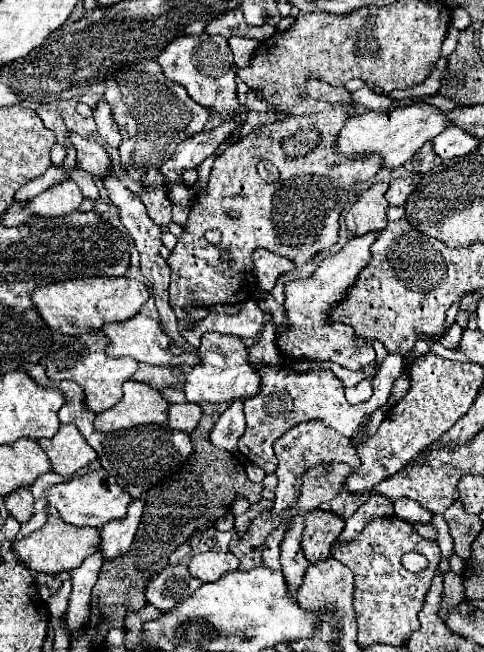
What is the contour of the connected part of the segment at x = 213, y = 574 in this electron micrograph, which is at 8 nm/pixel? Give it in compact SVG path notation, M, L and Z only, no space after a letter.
M203 552L195 554L189 560L189 572L195 578L201 578L203 582L215 582L225 572L235 570L239 566L239 560L231 552Z

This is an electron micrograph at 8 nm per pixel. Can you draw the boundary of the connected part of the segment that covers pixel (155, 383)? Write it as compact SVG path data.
M139 364L139 370L133 374L133 380L145 382L155 390L167 388L167 386L179 386L183 388L185 374L175 374L173 368L167 366L149 366L149 364Z

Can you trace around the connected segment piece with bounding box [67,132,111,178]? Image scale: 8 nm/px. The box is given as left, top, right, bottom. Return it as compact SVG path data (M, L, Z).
M67 132L67 138L73 144L73 148L77 150L77 166L79 168L83 168L89 174L99 176L99 178L105 176L105 172L109 172L111 162L109 162L105 148L99 142L83 138L75 132Z

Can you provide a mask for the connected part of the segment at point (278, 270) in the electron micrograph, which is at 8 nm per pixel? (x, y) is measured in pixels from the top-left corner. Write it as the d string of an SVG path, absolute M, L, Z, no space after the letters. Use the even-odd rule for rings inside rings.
M257 248L253 254L253 276L257 278L259 290L271 292L271 288L275 286L275 280L293 268L295 264L291 260L281 258L273 252L267 252L265 248Z

